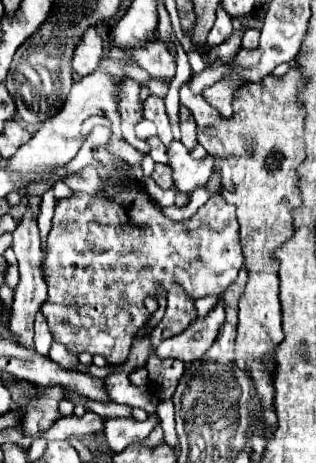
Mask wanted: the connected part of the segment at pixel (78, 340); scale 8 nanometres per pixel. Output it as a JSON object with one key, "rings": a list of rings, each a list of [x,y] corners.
{"rings":[[[133,182],[127,186],[103,184],[103,192],[91,196],[75,192],[73,198],[61,200],[55,208],[43,262],[49,298],[41,310],[53,338],[71,354],[77,356],[81,352],[89,352],[103,356],[109,364],[123,364],[131,350],[133,338],[149,320],[143,300],[149,294],[155,296],[157,284],[165,290],[179,284],[195,300],[209,294],[223,294],[223,290],[237,278],[241,266],[243,256],[237,216],[233,206],[227,204],[221,194],[211,196],[187,222],[175,224],[161,214],[141,186]]]}

